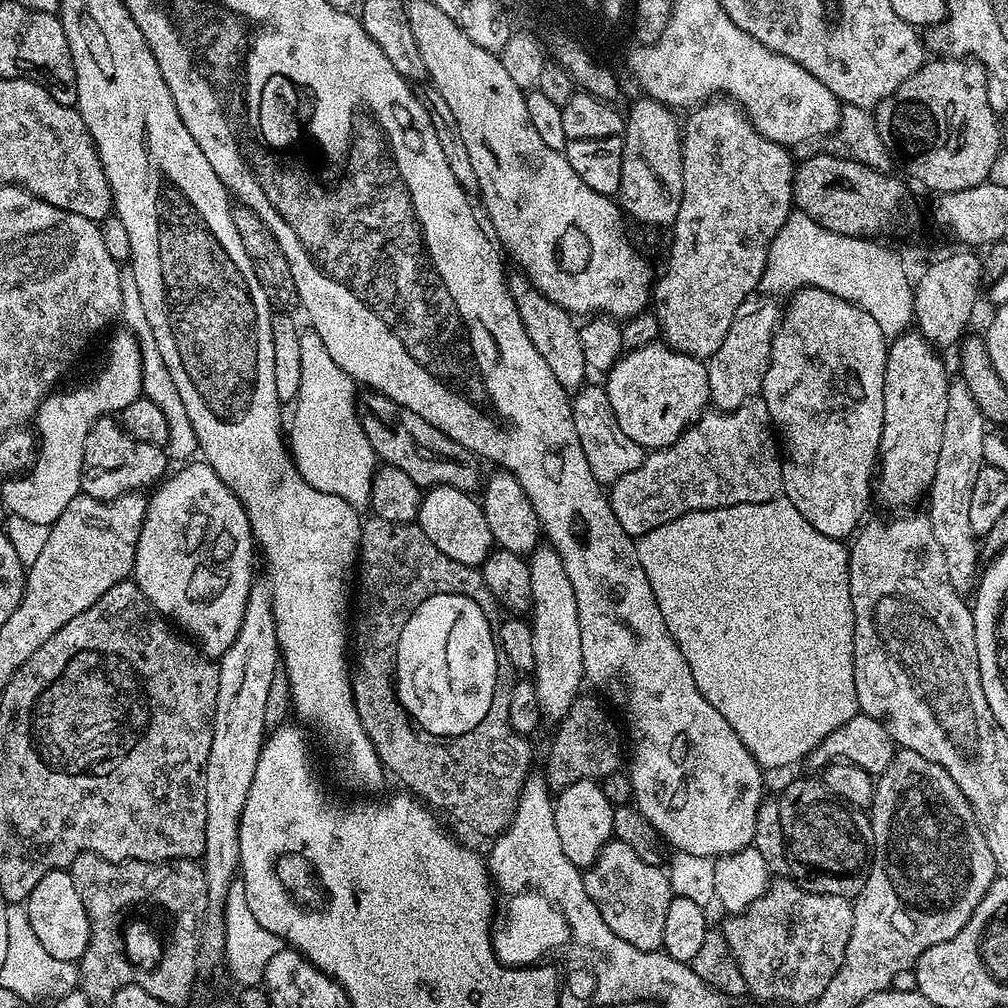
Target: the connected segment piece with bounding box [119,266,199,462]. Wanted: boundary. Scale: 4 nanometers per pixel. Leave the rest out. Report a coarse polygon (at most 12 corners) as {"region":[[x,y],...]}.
{"region":[[121,267],[121,319],[139,342],[142,394],[161,407],[166,454],[199,451],[186,406],[157,350],[131,267]]}

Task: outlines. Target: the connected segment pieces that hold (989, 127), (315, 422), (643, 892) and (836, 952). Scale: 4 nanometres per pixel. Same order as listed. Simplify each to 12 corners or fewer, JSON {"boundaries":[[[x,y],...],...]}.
{"boundaries":[[[971,58],[929,59],[876,105],[932,194],[985,183],[1001,117]],[[311,330],[290,420],[314,490],[370,505],[358,385]],[[613,838],[583,873],[618,938],[663,949],[667,871]],[[776,878],[722,931],[751,995],[810,1006],[853,901]]]}

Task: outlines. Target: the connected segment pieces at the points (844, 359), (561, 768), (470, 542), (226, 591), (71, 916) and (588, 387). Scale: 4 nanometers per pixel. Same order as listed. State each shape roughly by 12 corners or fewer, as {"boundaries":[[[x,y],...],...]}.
{"boundaries":[[[791,293],[762,389],[782,496],[844,540],[874,496],[889,341]],[[577,696],[548,752],[553,789],[621,771],[620,732]],[[437,484],[418,525],[455,562],[494,548],[481,501]],[[207,462],[151,493],[134,579],[205,656],[254,583],[240,499]],[[71,871],[46,874],[26,907],[42,947],[79,961],[90,938]],[[586,384],[572,417],[602,486],[641,465],[622,433],[603,385]]]}

